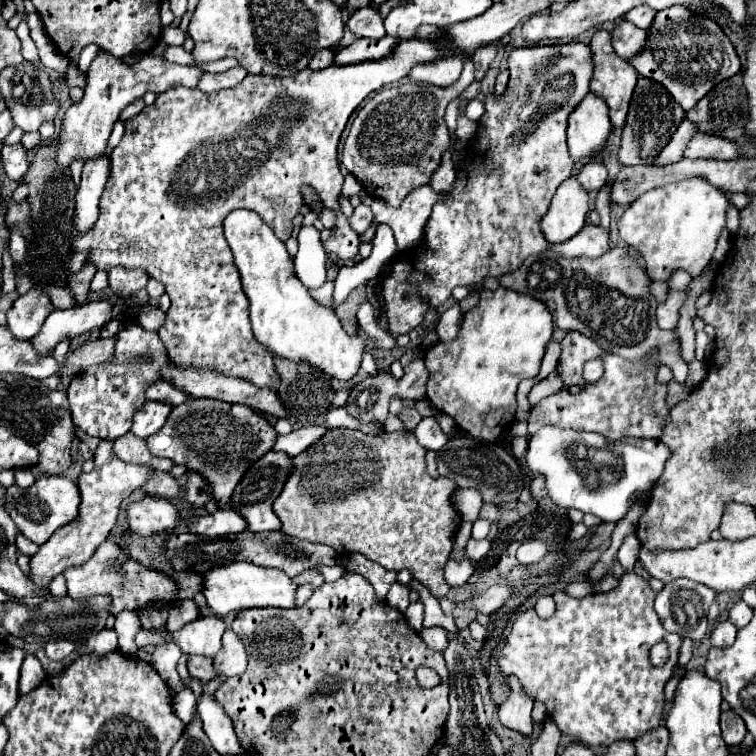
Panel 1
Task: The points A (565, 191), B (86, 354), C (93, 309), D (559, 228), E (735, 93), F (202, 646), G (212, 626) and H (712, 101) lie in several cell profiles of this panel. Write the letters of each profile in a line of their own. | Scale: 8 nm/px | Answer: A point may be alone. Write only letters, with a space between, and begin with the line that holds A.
A D
B
C
E H
F G

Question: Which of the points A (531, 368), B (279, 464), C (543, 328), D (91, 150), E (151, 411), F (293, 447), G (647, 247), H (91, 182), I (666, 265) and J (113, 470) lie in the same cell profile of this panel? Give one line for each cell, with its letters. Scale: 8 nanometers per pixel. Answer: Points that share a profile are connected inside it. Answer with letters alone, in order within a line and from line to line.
A C
B
D
E
F
G I
H
J

